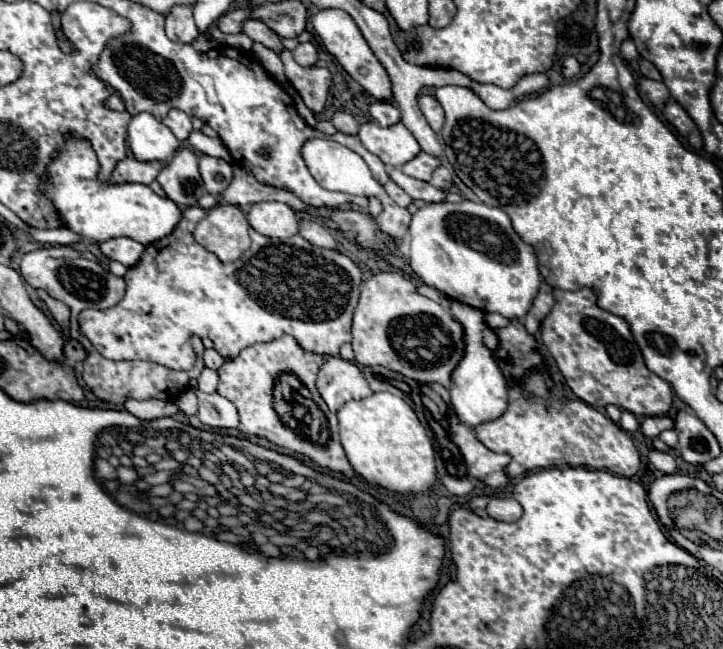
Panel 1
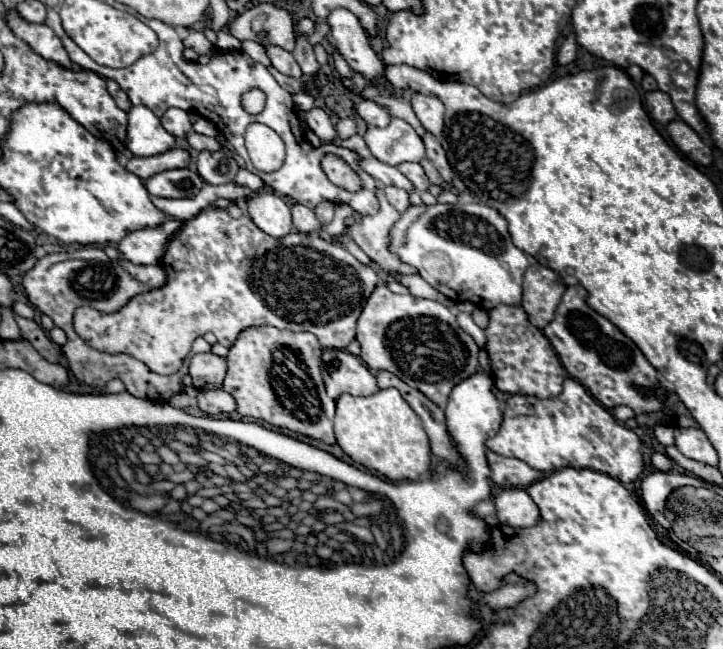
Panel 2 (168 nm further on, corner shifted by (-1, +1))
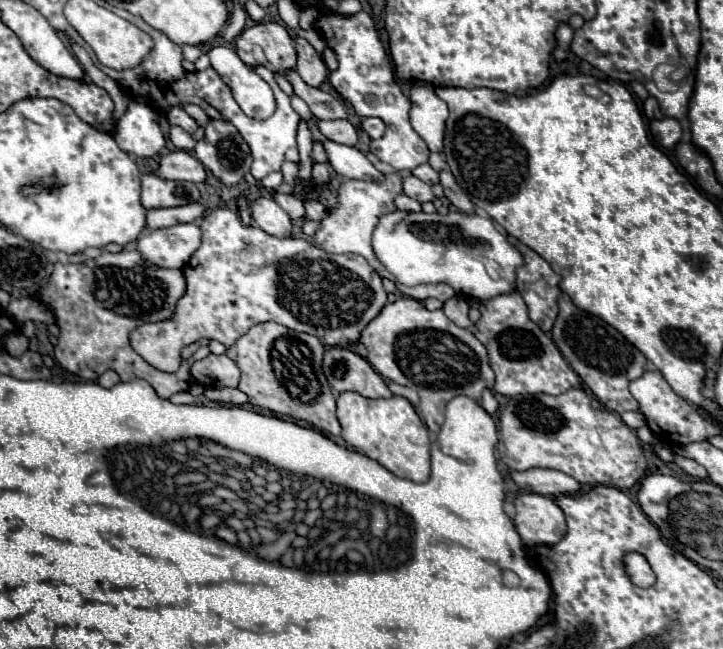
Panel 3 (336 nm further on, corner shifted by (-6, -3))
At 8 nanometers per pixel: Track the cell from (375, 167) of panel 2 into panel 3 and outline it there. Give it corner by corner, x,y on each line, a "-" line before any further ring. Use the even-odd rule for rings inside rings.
325,140
323,144
325,144
325,150
329,154
331,166
339,174
343,174
345,178
369,180
369,182
375,182
375,178
383,178
383,174
357,148
343,146
343,144
337,144
331,140

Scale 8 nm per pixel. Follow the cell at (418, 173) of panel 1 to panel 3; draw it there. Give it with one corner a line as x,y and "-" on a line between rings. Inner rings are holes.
405,174
403,176
403,192
419,202
427,202
427,200
433,200
433,190
429,184
425,184
423,180
419,180
417,176
413,174

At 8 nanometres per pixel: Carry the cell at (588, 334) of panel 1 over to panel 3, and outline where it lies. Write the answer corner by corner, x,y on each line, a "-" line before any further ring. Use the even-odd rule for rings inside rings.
567,294
559,296
559,316
555,320
555,326
551,330
551,338
563,358
569,362
569,366
579,374
583,384
591,390
591,394
611,412
627,412
627,410
637,410
639,402
631,398
629,392
629,382
647,370
647,358
629,346
621,334
617,334
609,324
599,320
597,316
591,316
589,312
583,312
573,304
573,300
-
613,346
615,348
615,358
613,358

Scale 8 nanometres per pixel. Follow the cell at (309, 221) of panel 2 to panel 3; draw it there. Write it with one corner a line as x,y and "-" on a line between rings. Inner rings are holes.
273,194
273,198
293,220
303,220
305,218
305,206
295,196
291,196
291,194

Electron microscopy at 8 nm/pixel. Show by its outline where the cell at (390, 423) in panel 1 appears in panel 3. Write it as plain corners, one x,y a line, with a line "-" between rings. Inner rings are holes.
343,392
337,398
337,418
343,428
341,438
349,448
369,456
399,478
407,478
413,482
425,482
429,478
429,430
407,398
391,396
369,400
359,396
357,392

